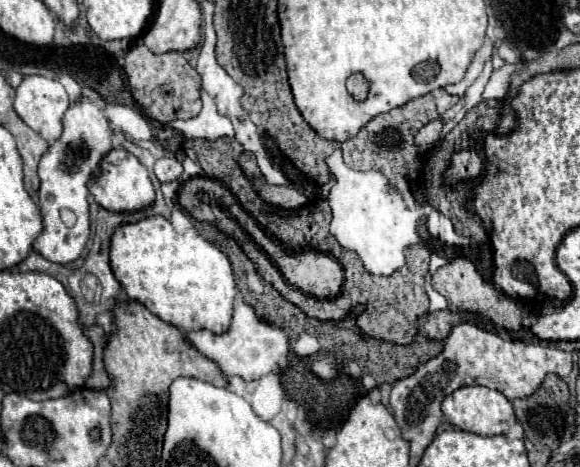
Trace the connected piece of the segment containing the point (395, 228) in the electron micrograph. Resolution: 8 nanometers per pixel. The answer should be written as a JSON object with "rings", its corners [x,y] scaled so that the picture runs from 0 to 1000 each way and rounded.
{"rings":[[[588,319],[574,323],[564,340],[564,353],[578,379],[578,396],[567,409],[564,435],[571,443],[571,482],[567,495],[578,503],[588,529],[612,537],[629,576],[647,589],[674,589],[681,576],[698,567],[695,533],[716,520],[726,520],[719,503],[722,452],[705,452],[684,413],[653,366],[612,366],[595,353]]]}

